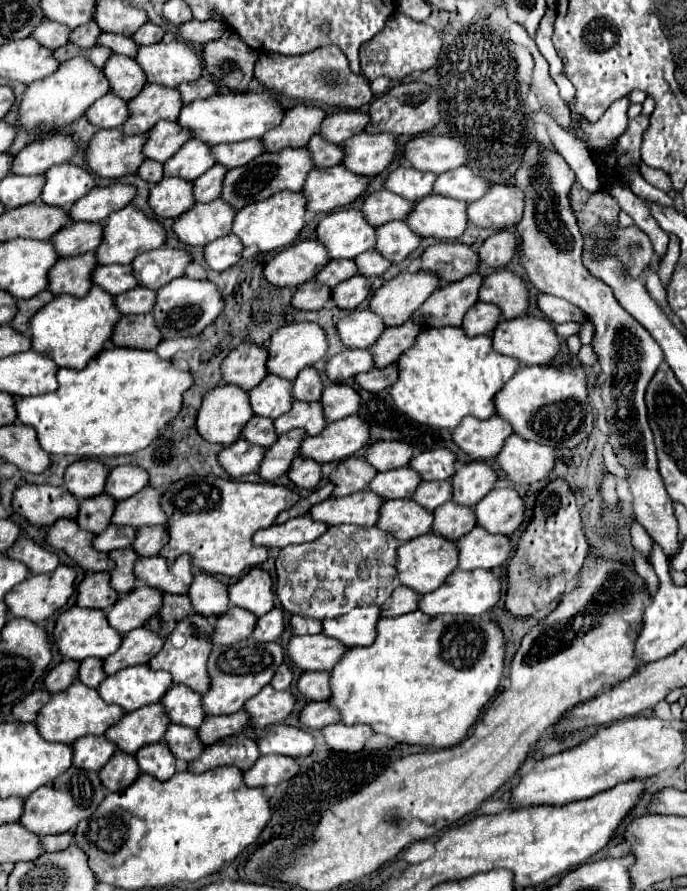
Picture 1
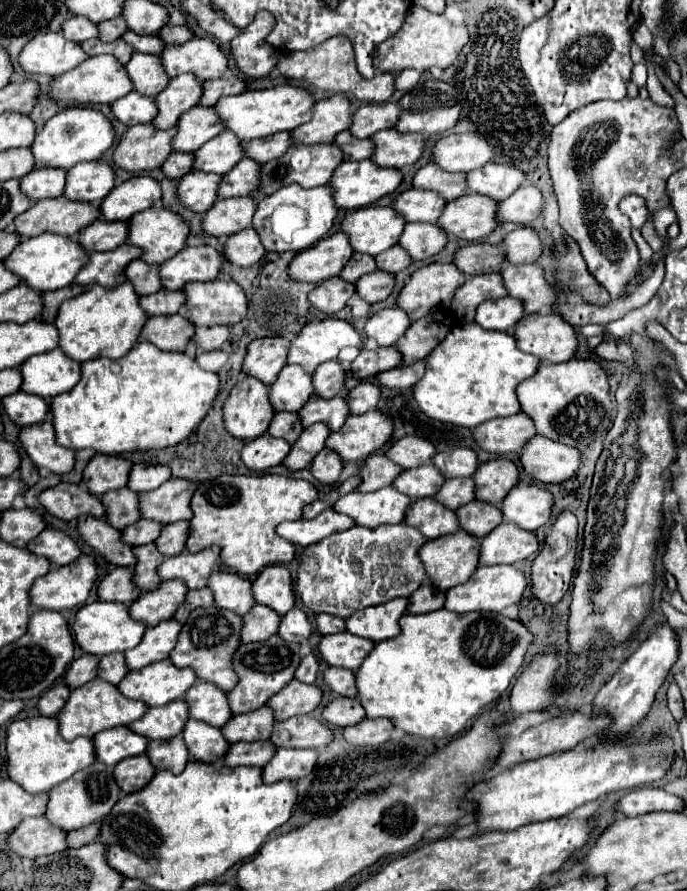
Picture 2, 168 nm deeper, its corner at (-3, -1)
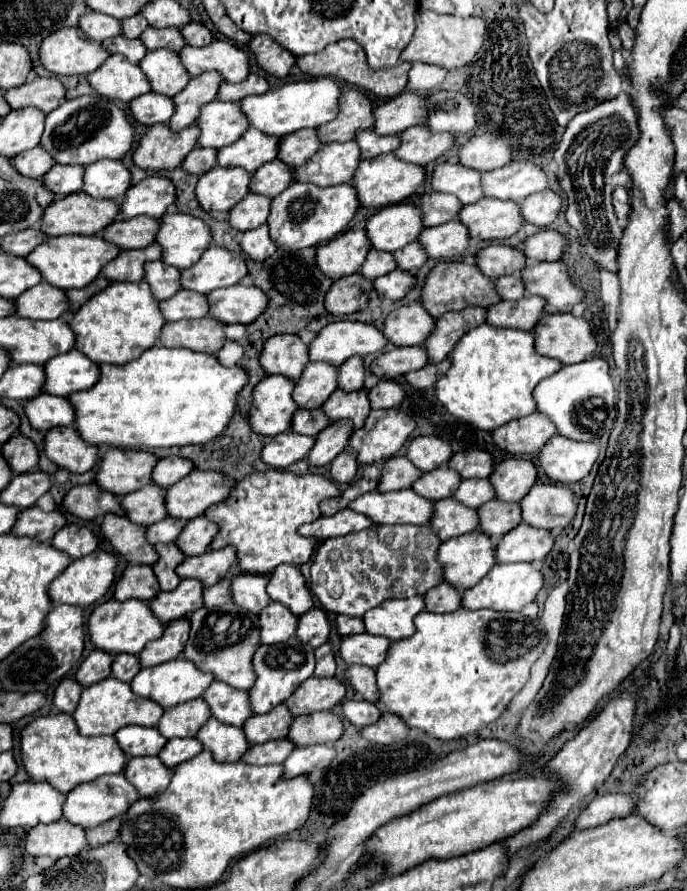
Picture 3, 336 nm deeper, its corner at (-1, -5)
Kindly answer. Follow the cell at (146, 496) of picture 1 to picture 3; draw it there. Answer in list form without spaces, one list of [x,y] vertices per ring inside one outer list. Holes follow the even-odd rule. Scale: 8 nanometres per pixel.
[[[193,469],[187,477],[167,489],[167,511],[175,519],[195,519],[205,513],[207,507],[223,501],[233,491],[233,481],[221,477],[221,473]]]

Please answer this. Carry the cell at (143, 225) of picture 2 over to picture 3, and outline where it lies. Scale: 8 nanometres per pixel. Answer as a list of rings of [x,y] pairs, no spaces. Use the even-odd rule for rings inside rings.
[[[165,215],[159,219],[161,229],[157,233],[157,243],[163,247],[165,263],[187,269],[195,265],[197,257],[213,243],[211,227],[197,217],[191,215]]]

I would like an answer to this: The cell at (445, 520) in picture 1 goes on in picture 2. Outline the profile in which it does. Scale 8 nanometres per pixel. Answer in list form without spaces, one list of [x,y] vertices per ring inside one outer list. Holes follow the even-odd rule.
[[[471,501],[459,507],[455,513],[457,513],[461,529],[477,539],[485,537],[491,529],[495,529],[503,521],[499,507],[481,503],[481,501]]]

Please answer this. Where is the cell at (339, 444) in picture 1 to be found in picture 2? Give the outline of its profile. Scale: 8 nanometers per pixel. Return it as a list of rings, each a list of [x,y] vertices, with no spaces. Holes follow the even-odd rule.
[[[379,411],[347,417],[343,429],[327,437],[327,449],[335,451],[341,461],[361,461],[381,449],[391,437],[393,425]]]

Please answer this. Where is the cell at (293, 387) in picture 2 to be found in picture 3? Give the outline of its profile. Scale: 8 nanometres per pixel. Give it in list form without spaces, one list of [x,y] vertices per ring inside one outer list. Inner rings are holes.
[[[311,361],[307,363],[297,387],[293,391],[293,399],[301,409],[319,409],[329,395],[337,389],[337,373],[339,367],[329,363]]]

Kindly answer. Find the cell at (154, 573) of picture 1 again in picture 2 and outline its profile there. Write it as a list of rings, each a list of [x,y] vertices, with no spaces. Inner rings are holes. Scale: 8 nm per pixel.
[[[207,547],[199,553],[181,553],[175,557],[167,557],[163,565],[159,565],[161,579],[181,579],[187,589],[203,589],[211,575],[211,569],[219,561],[219,547]]]

